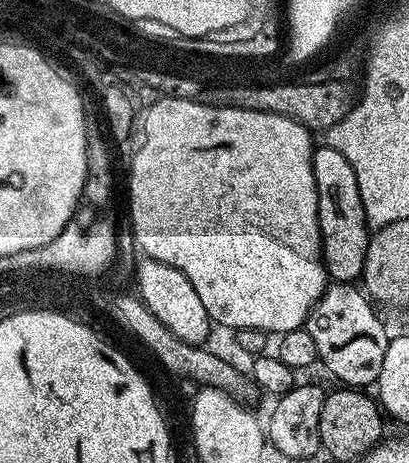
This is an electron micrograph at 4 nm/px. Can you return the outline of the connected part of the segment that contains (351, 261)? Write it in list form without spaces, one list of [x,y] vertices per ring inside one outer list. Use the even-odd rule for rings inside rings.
[[[322,144],[314,151],[314,179],[318,185],[318,219],[320,220],[320,230],[322,232],[322,262],[326,265],[327,275],[329,275],[334,282],[357,283],[359,279],[362,278],[362,273],[364,272],[364,262],[368,251],[368,244],[371,240],[372,227],[370,223],[366,221],[364,204],[360,200],[360,184],[356,182],[356,172],[352,170],[352,164],[348,164],[348,160],[344,160],[344,156],[340,156],[340,152],[336,152],[336,148]]]

